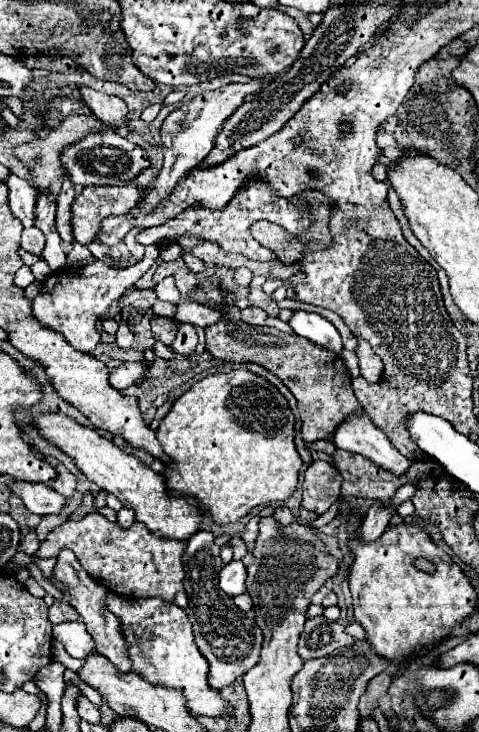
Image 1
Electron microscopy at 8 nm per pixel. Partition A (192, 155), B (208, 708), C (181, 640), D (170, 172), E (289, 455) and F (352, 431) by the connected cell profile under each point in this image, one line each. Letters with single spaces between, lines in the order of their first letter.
A D
B C
E
F

